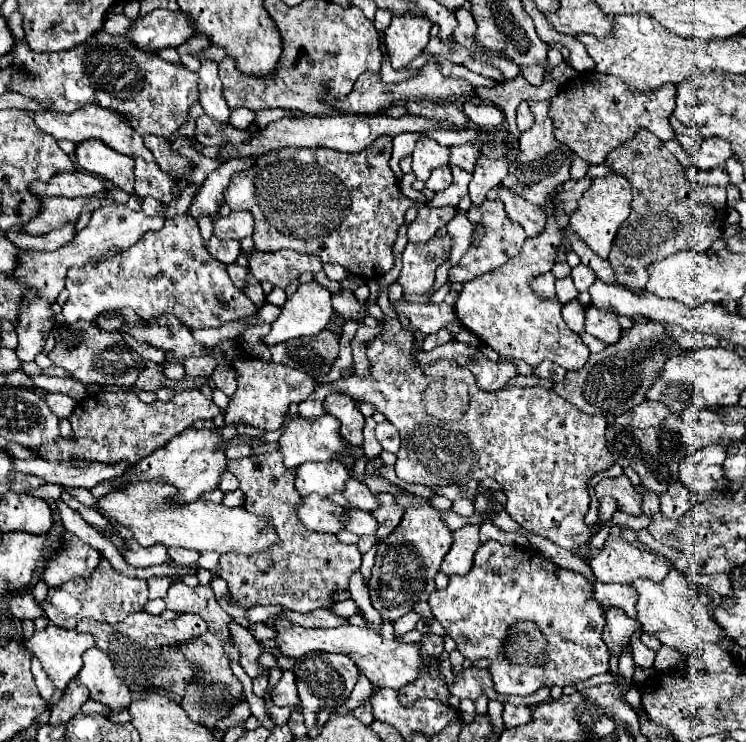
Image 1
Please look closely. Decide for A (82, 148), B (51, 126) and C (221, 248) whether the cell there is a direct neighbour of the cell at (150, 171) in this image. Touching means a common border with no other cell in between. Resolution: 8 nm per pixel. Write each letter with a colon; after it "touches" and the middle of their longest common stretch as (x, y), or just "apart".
A: touches (133, 175)
B: touches (144, 160)
C: apart

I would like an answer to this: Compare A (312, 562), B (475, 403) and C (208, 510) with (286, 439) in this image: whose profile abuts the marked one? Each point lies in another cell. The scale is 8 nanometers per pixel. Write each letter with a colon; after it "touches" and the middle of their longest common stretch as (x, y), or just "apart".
A: touches (283, 462)
B: touches (312, 419)
C: apart

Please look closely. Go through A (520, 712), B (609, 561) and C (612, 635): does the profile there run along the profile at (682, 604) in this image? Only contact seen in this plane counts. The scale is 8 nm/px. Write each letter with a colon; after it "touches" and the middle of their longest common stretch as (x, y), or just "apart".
A: apart
B: touches (653, 581)
C: touches (639, 623)

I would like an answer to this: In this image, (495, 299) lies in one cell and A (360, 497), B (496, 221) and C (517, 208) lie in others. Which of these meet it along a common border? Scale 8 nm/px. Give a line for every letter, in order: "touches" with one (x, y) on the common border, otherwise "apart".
A: apart
B: touches (499, 266)
C: touches (544, 229)

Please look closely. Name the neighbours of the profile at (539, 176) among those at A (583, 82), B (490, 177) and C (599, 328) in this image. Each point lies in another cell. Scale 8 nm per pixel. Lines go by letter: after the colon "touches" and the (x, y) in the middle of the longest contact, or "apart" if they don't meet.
A: touches (553, 130)
B: touches (508, 172)
C: apart

